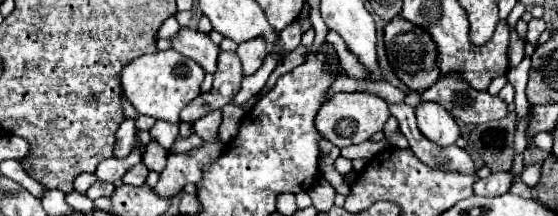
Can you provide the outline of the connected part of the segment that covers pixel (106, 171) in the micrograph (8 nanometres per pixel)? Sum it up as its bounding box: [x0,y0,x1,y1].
[95,147,141,183]

